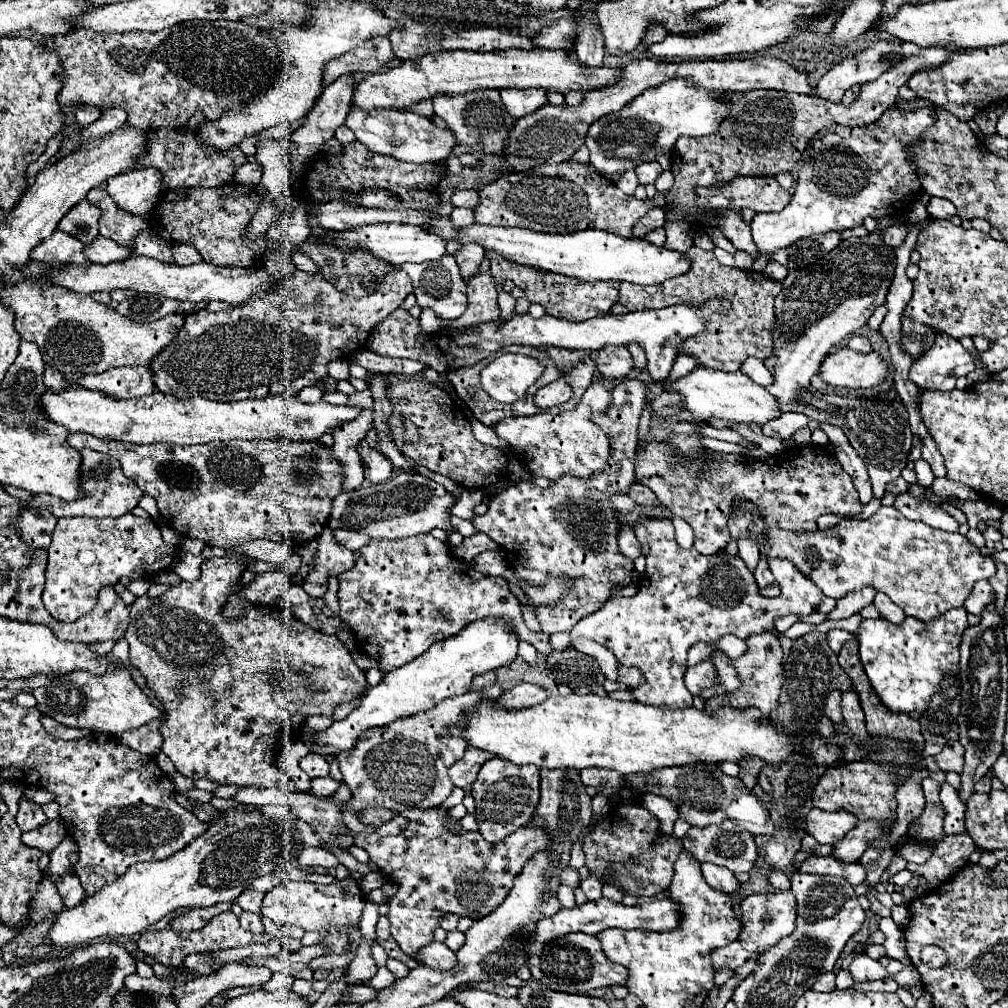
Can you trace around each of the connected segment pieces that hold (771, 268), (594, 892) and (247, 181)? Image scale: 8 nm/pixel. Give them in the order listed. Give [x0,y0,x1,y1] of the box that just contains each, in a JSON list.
[[764,261,788,281],[580,875,602,901],[234,163,262,187]]

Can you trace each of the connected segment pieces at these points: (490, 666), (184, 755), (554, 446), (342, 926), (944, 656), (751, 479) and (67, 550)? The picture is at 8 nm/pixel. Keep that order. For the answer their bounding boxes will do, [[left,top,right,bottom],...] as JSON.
[[312,619,518,755],[124,557,366,793],[492,379,610,479],[262,877,364,953],[854,607,968,713],[636,441,864,555],[42,513,178,623]]

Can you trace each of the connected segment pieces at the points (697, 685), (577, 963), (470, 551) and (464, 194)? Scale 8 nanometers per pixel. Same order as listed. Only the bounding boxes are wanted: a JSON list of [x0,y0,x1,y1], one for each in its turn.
[[684,653,718,695],[540,933,628,995],[456,533,500,561],[450,189,480,209]]

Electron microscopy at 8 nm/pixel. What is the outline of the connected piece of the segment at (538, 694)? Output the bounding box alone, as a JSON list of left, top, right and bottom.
[498,683,548,709]

